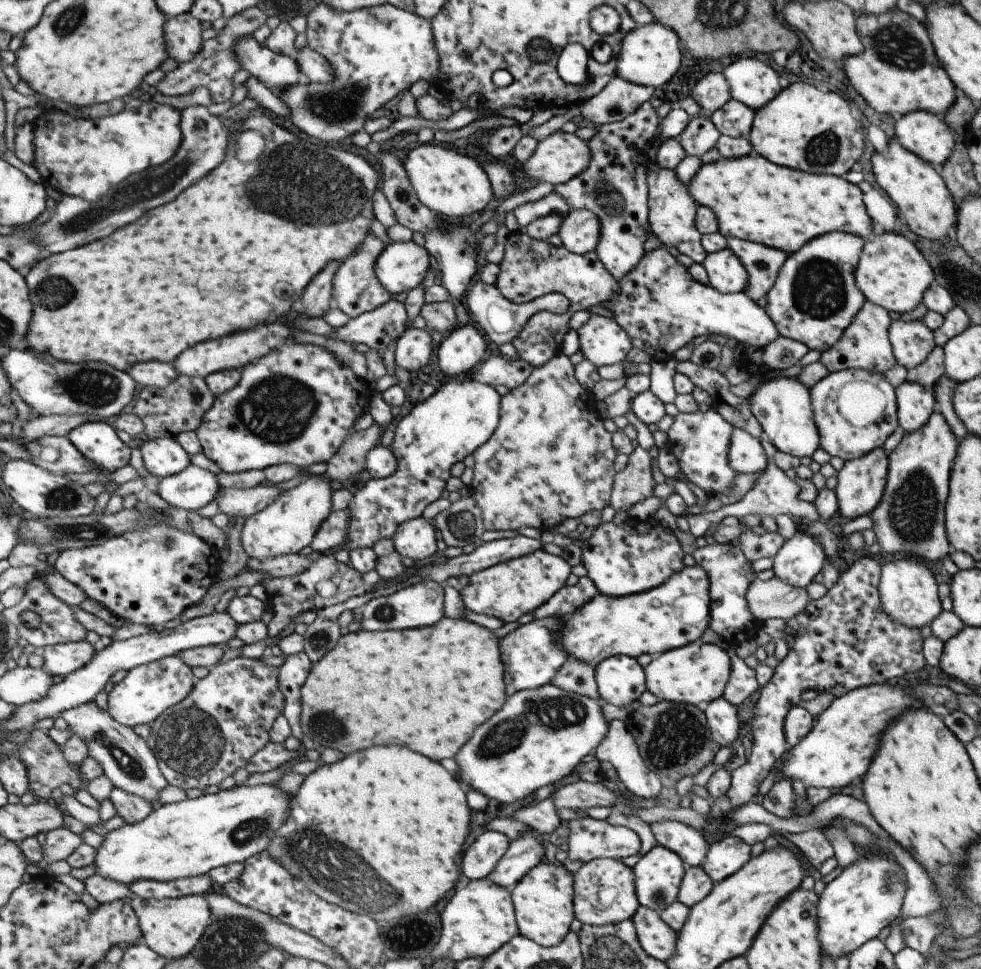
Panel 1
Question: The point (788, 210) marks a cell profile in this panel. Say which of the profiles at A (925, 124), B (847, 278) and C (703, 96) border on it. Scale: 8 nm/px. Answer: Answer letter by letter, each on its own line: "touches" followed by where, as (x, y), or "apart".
A: apart
B: touches (827, 232)
C: apart

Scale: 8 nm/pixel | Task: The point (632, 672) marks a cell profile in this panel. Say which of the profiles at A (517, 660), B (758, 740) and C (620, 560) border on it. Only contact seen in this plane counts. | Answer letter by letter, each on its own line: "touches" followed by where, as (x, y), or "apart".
A: apart
B: apart
C: apart

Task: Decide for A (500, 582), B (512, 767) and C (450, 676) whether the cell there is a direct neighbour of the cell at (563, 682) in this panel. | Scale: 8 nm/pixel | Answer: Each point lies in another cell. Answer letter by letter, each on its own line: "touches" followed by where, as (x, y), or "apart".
A: apart
B: touches (571, 691)
C: apart

